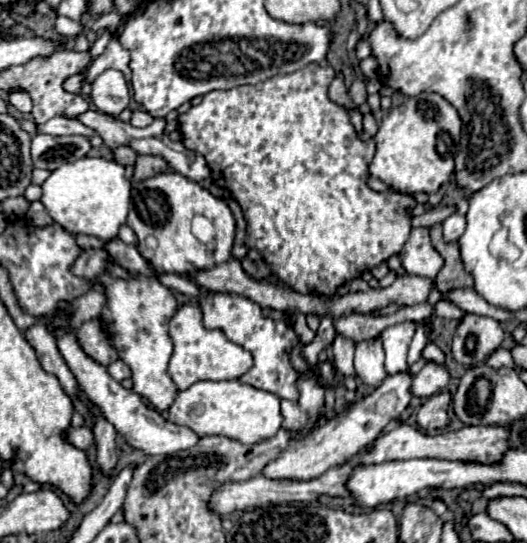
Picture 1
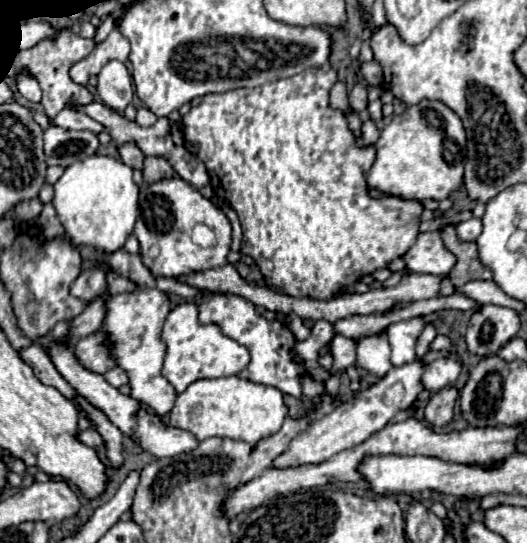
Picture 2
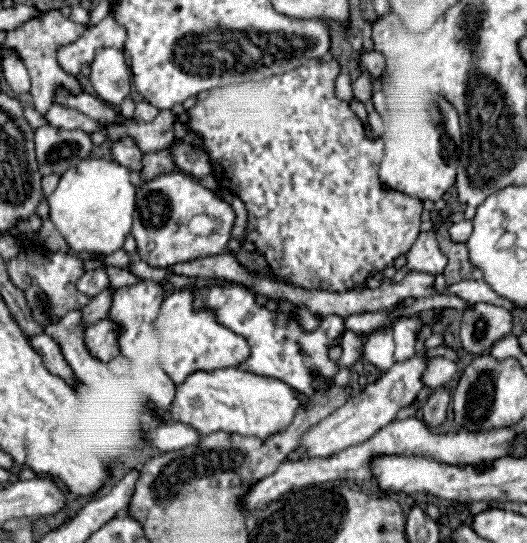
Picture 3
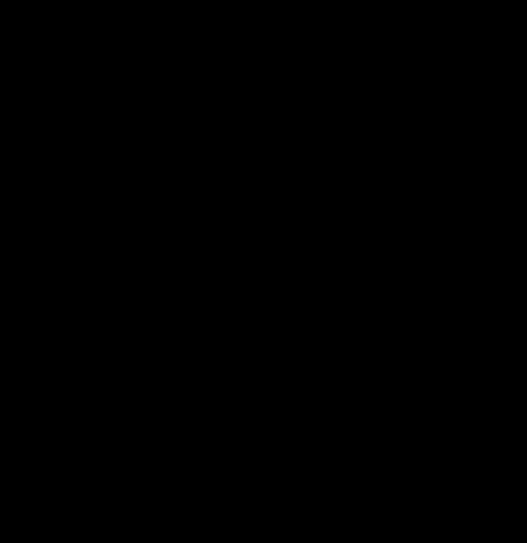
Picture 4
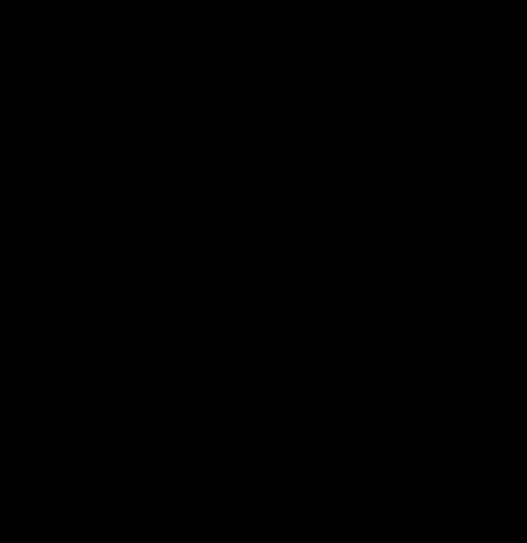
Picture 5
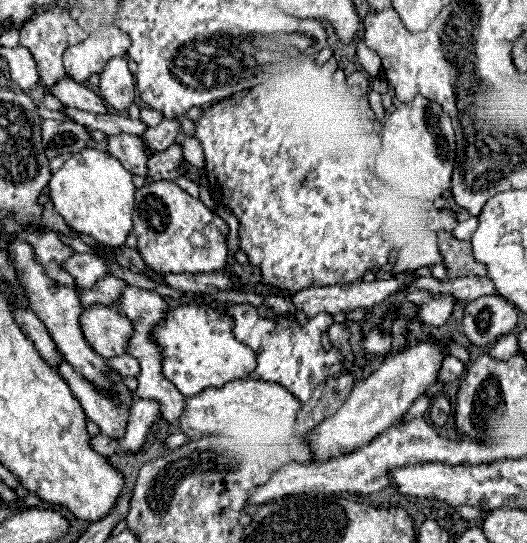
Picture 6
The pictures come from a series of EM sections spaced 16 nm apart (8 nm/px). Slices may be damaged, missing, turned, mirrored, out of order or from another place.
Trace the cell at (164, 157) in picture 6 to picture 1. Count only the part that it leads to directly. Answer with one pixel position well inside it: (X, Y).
(148, 166)

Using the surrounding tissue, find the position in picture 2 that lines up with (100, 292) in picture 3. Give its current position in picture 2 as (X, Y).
(96, 298)

